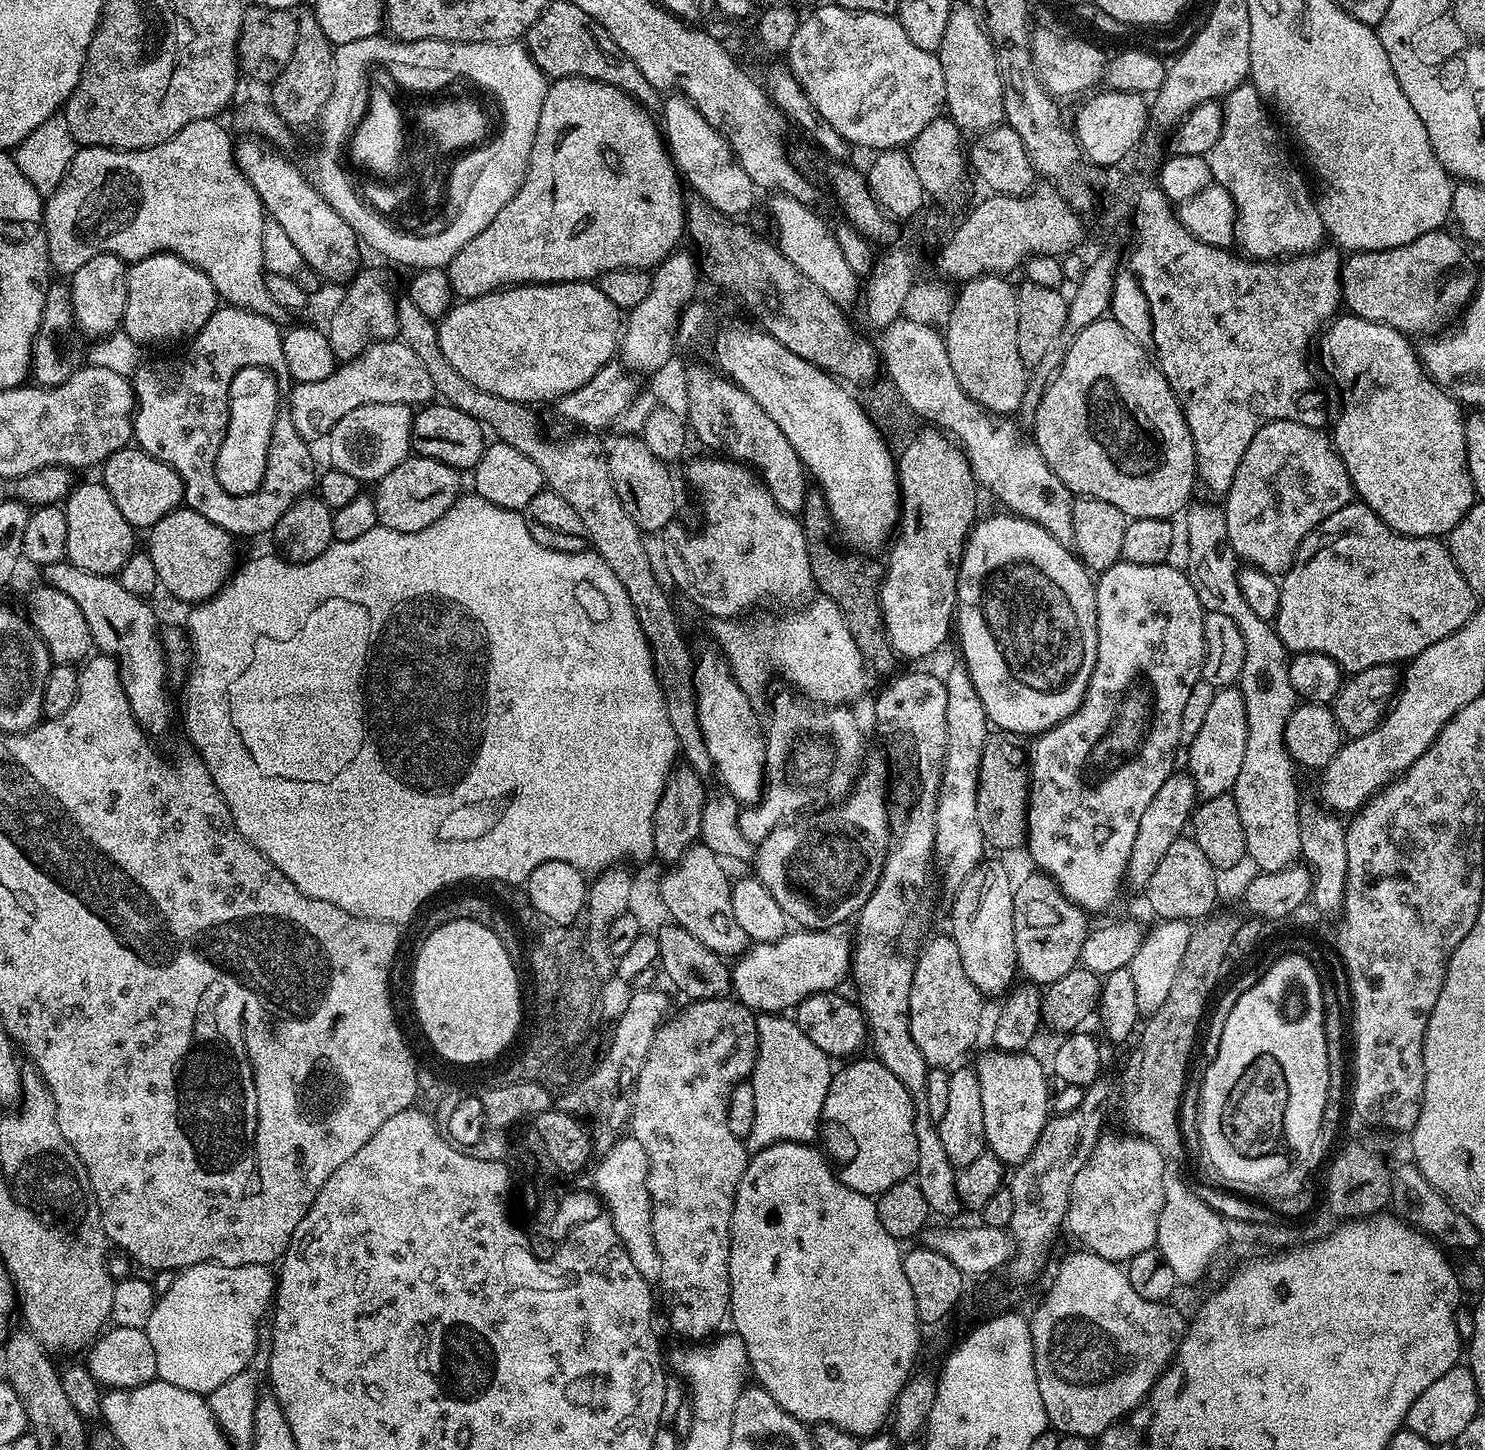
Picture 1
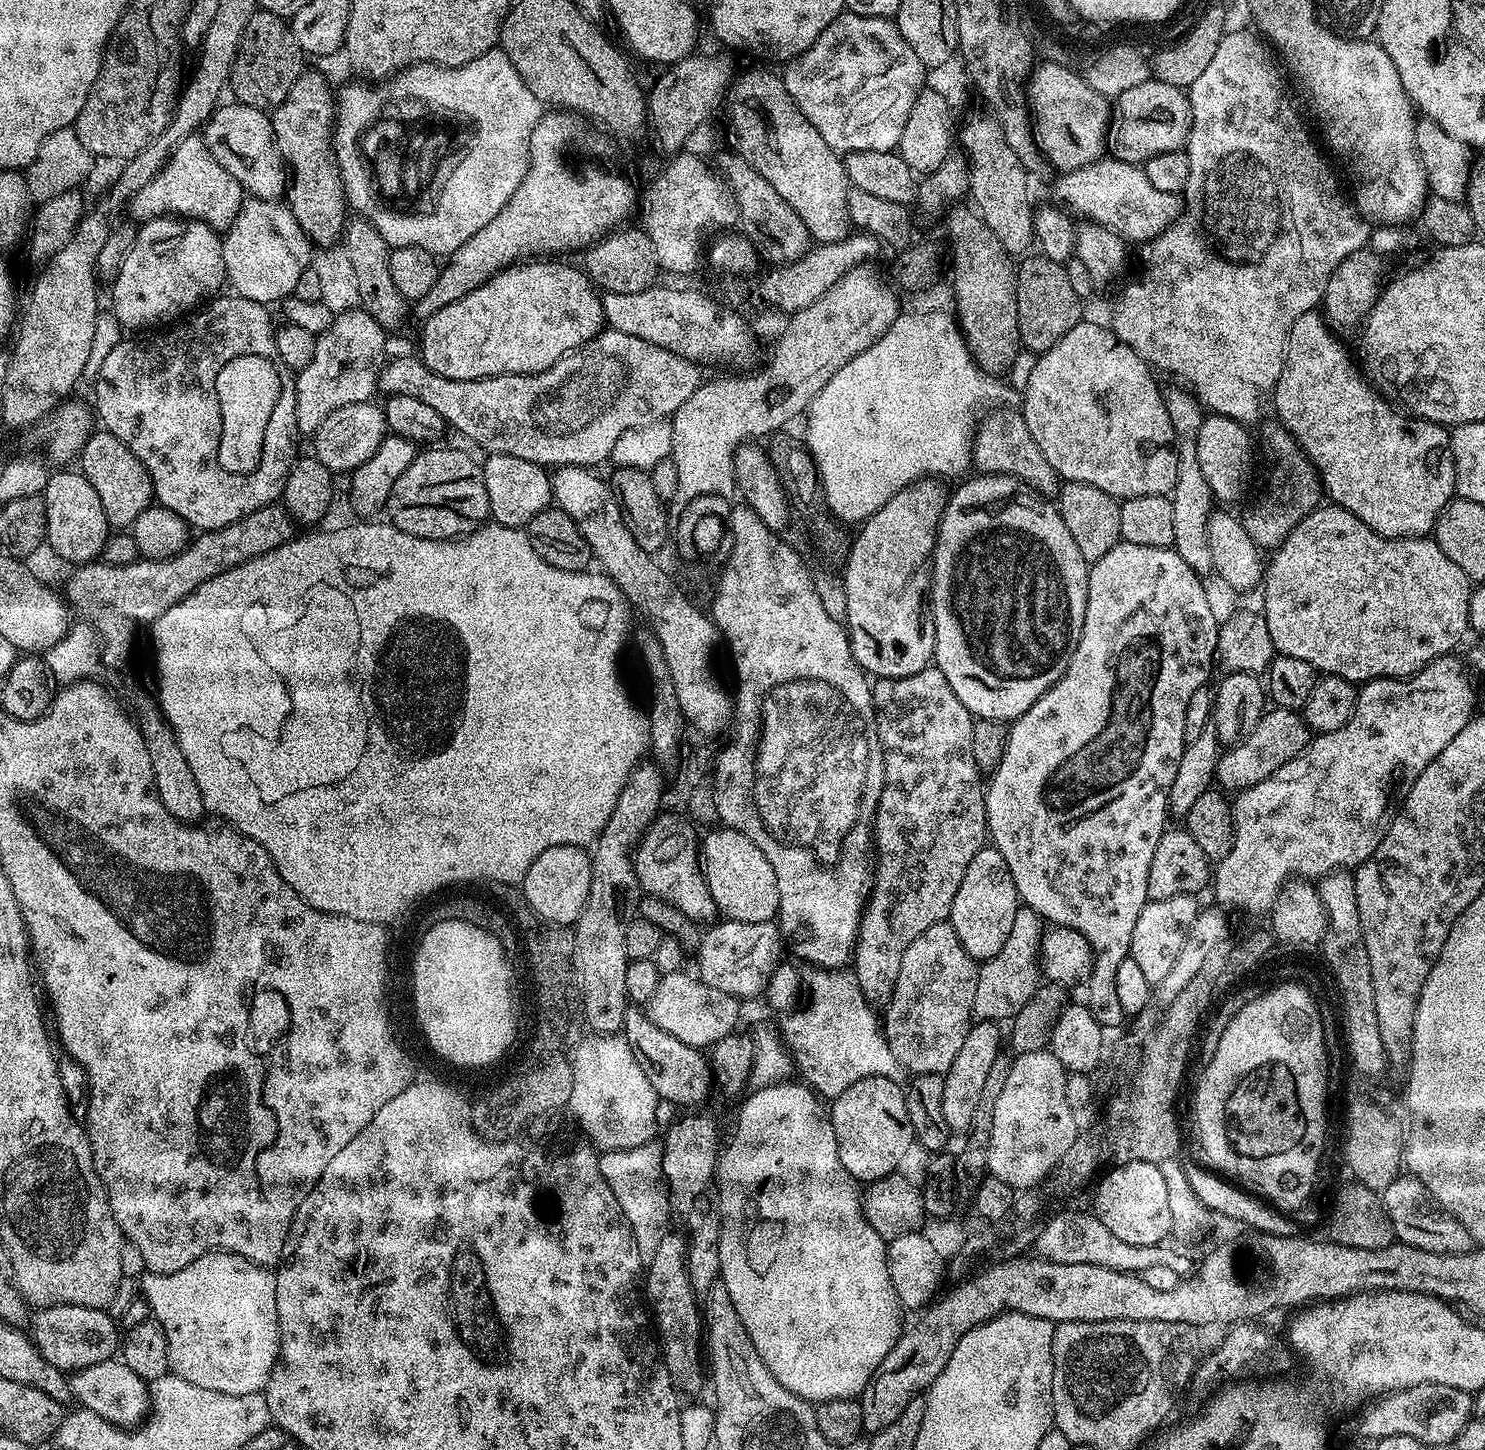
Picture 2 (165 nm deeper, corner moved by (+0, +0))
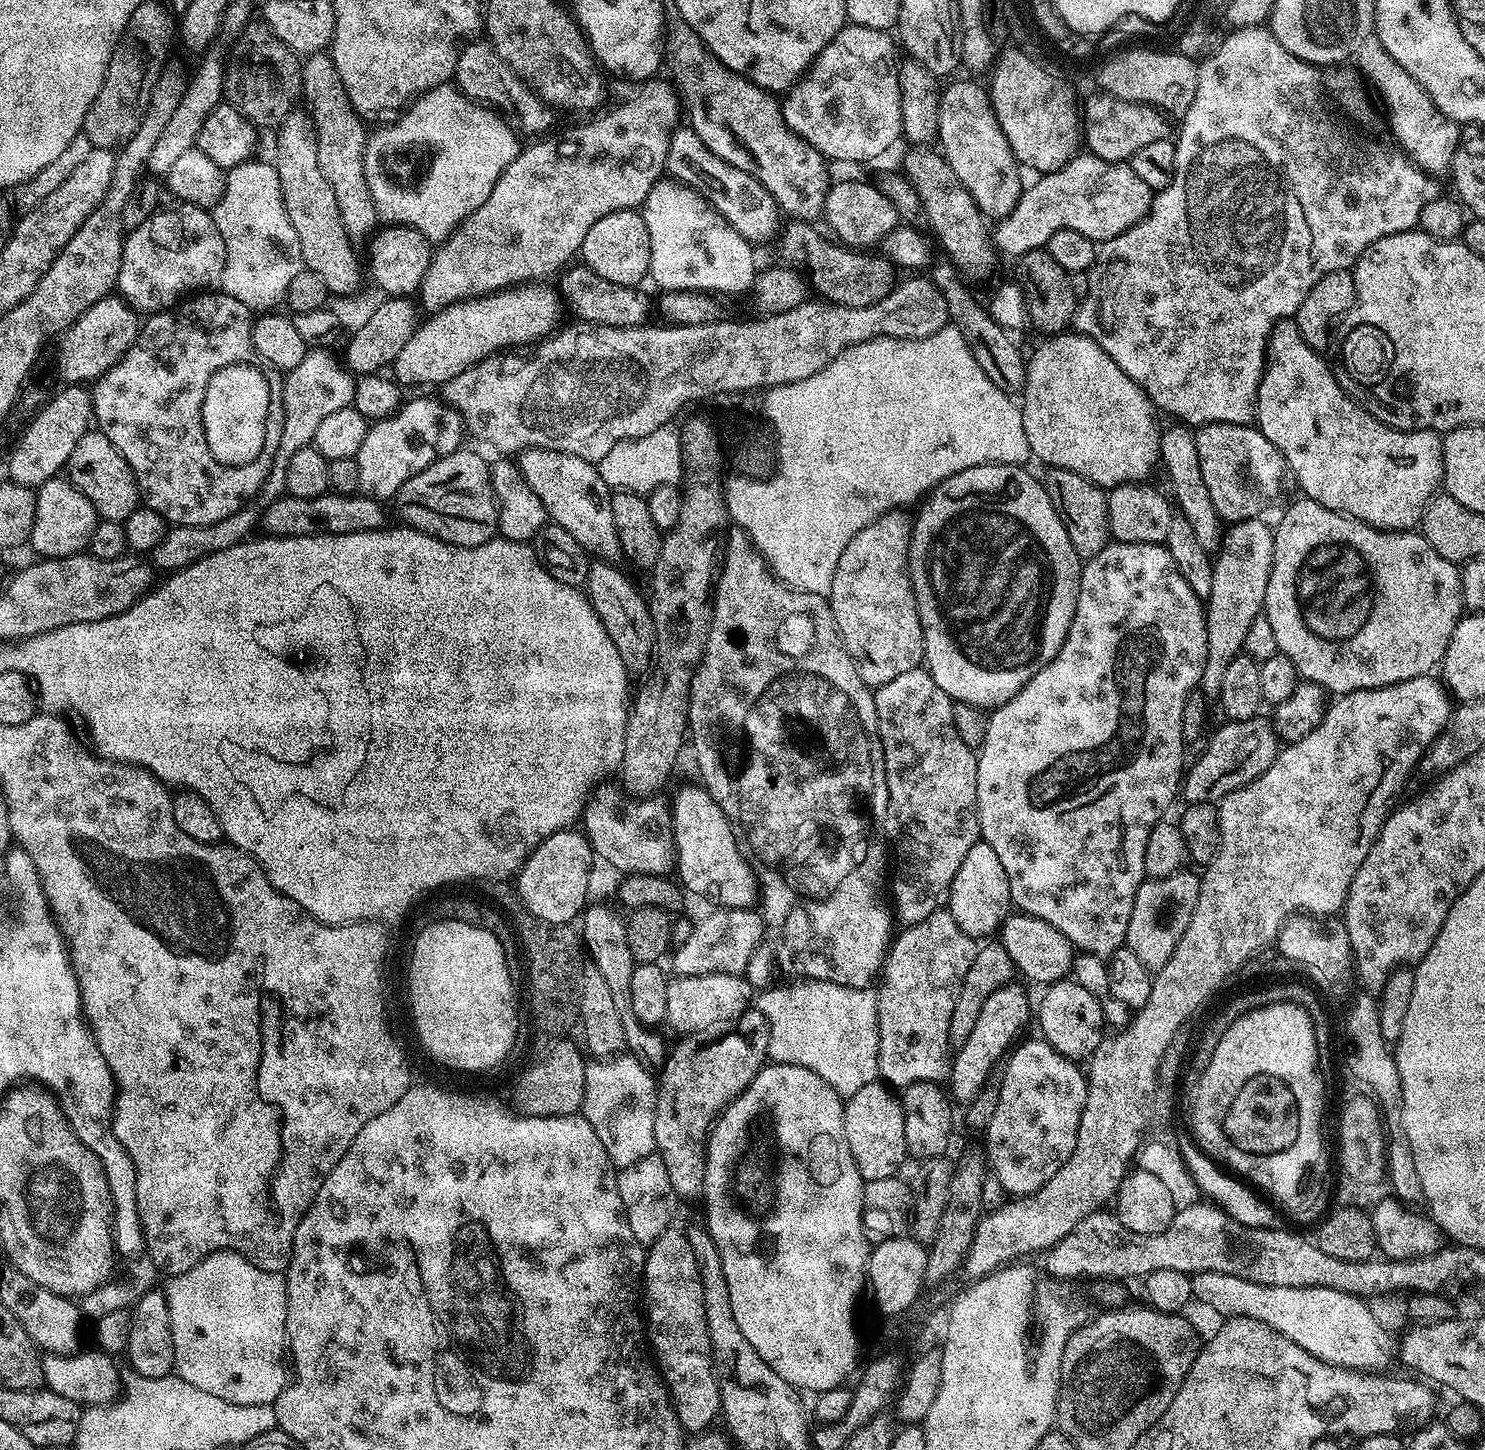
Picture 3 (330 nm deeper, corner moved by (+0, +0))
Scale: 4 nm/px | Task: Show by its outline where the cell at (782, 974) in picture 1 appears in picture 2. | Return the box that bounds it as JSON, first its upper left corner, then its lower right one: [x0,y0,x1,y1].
[695,919,782,1002]

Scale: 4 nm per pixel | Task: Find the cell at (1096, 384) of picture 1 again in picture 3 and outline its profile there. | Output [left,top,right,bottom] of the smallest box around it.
[1022,330,1161,490]

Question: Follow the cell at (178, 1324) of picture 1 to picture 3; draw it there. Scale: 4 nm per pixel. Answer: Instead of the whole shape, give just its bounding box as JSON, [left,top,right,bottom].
[166,1252,290,1406]

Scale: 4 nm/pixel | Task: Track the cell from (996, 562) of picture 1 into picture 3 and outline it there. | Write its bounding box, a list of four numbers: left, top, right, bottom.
[908,464,1080,710]

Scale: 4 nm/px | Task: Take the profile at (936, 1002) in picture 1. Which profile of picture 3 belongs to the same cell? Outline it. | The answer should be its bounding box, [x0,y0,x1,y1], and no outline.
[877,910,978,1090]

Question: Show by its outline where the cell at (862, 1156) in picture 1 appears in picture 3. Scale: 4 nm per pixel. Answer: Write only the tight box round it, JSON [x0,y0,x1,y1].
[844,1082,908,1182]

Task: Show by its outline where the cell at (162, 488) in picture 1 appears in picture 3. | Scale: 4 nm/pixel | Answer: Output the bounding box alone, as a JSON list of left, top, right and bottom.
[66,430,141,521]

